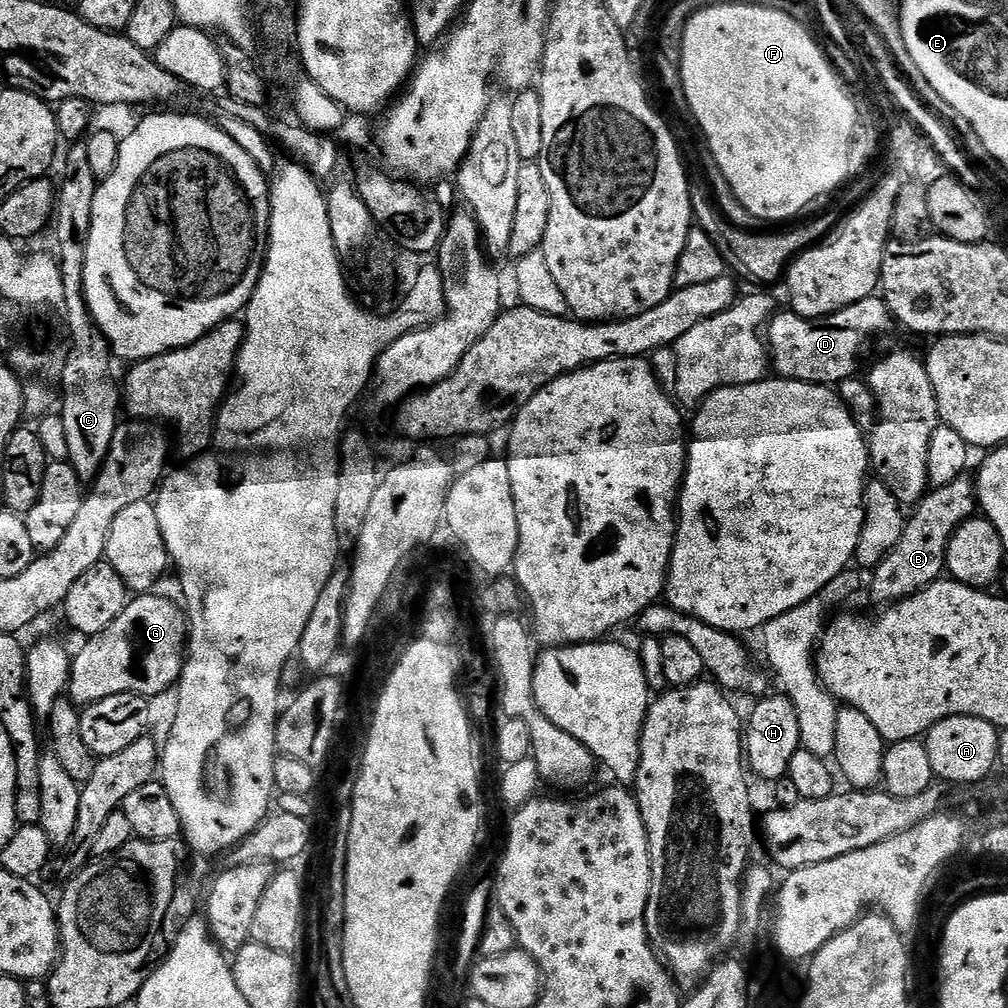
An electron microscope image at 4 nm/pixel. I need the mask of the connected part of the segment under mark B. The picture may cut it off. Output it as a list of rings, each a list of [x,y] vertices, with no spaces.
[[[967,475],[960,476],[941,488],[924,493],[920,503],[911,509],[905,519],[902,538],[898,546],[882,558],[878,567],[871,569],[872,596],[880,606],[897,604],[908,596],[920,592],[928,584],[945,575],[948,563],[948,543],[953,534],[968,520],[977,515],[976,485]]]

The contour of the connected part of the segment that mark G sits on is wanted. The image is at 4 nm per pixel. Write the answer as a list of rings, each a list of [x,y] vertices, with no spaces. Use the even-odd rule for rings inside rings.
[[[140,594],[129,599],[127,606],[96,636],[89,636],[83,641],[80,653],[71,657],[72,674],[68,677],[67,695],[73,704],[87,706],[102,698],[110,698],[114,694],[134,692],[137,696],[155,698],[163,694],[167,688],[175,689],[180,683],[180,674],[184,671],[186,659],[186,641],[188,639],[189,621],[186,612],[179,603],[167,600],[157,594]]]

